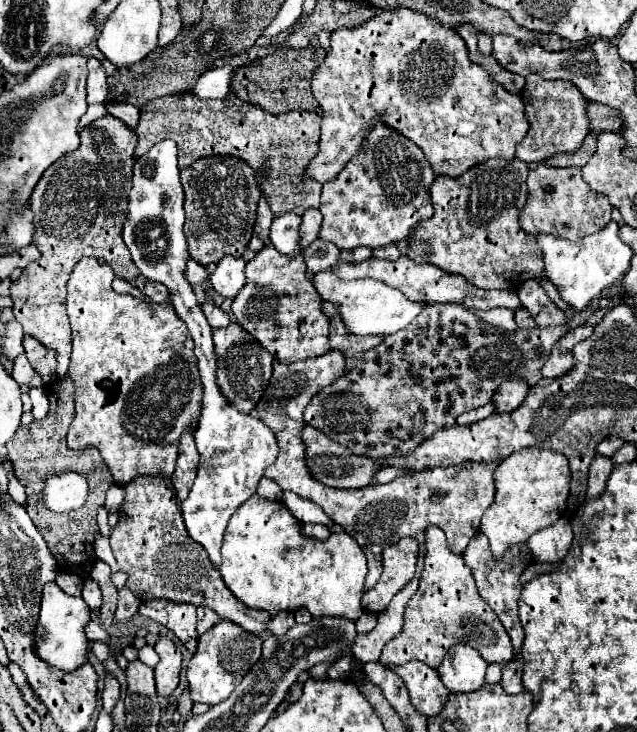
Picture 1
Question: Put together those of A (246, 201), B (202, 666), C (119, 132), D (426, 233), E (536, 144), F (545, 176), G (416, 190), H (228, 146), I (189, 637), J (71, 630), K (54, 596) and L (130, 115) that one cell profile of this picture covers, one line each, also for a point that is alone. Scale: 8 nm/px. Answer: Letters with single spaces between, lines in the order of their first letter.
A
B
C
D
E
F
G
H
I
J K
L

